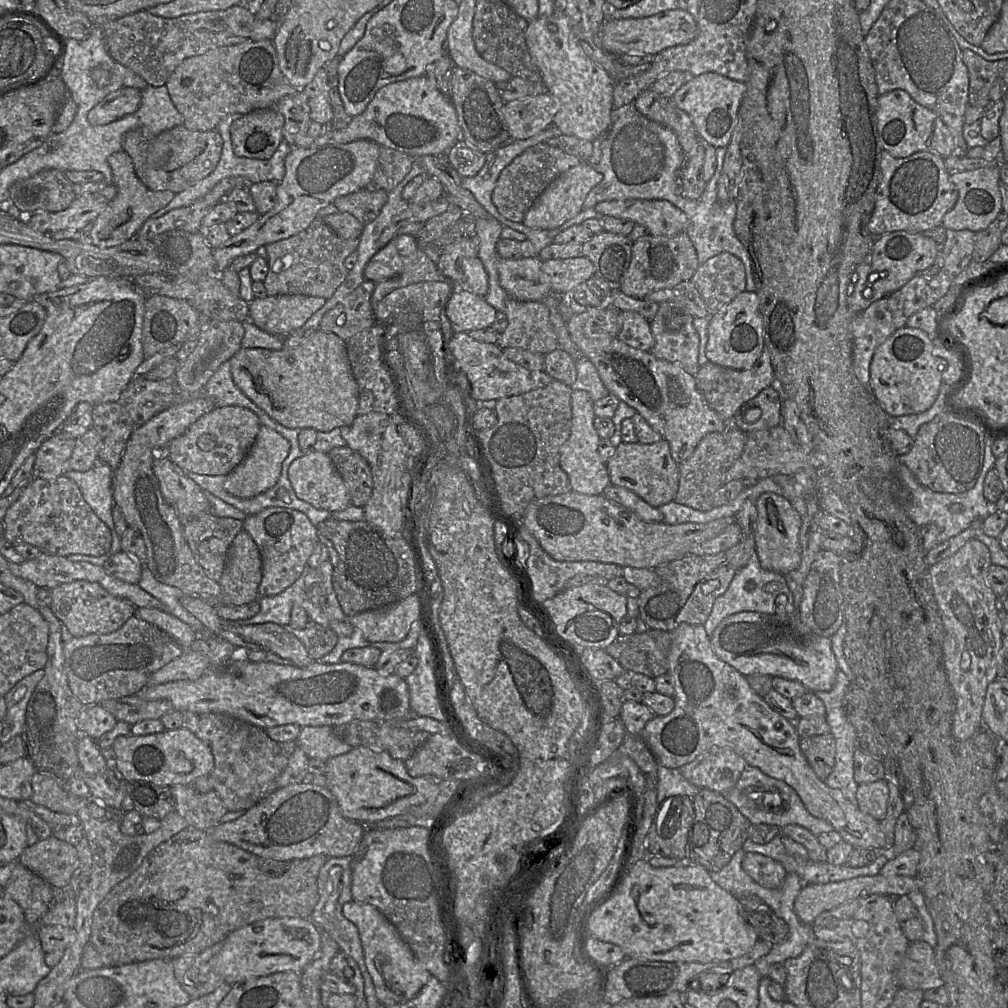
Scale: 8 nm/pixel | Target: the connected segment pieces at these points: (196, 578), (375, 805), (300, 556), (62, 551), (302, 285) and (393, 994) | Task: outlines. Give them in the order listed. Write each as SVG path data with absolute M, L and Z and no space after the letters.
M129 438L113 475L114 505L121 510L128 526L140 532L146 548L143 568L148 569L157 581L181 590L186 596L217 597L221 593L219 583L209 578L195 561L176 511L161 493L152 470L155 457L156 452L150 446Z
M365 746L352 747L345 753L325 762L326 787L337 799L343 816L371 827L378 821L403 815L415 805L426 802L438 795L438 780L433 776L411 777L405 768L405 761L395 759L387 751L373 750Z
M268 508L247 515L243 530L251 536L261 555L262 579L258 597L275 596L291 586L300 577L318 543L316 526L302 512L288 508Z
M65 475L51 480L33 478L7 509L3 524L6 541L30 544L46 555L101 556L112 542L108 527L91 510L77 484Z
M316 217L307 229L263 248L268 263L268 272L263 280L267 296L305 295L328 300L344 282L349 273L344 261L357 250L359 238L342 239L322 218Z
M350 901L342 906L342 913L358 929L364 960L381 1004L404 1003L414 998L427 983L431 974L414 956L393 924L374 906Z

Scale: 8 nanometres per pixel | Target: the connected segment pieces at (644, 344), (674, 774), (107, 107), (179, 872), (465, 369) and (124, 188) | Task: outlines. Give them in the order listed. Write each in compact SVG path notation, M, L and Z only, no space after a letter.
M620 311L619 315L622 327L617 335L618 340L632 348L651 351L654 346L654 338L649 321L634 311Z
M662 765L657 767L656 789L659 806L672 796L680 795L693 798L699 790L682 776L679 769L667 768Z
M122 87L106 95L87 115L91 125L106 125L138 109L141 91L132 87Z
M187 828L154 848L144 858L141 865L129 877L117 884L99 903L92 917L89 943L101 955L107 967L118 967L155 959L174 959L184 955L197 955L215 944L222 942L229 933L267 918L310 919L319 899L317 886L318 874L327 859L328 857L325 855L316 855L310 858L290 861L265 859L233 844L216 841L210 835L210 831Z
M455 331L448 343L457 370L463 372L471 385L471 396L477 401L498 400L544 388L552 380L544 371L531 371L507 359L496 344L479 342L465 331Z
M123 150L111 154L107 161L117 189L116 196L107 203L94 222L82 231L87 240L98 248L118 246L136 236L143 223L175 196L172 191L152 191L145 187L135 173L131 157Z

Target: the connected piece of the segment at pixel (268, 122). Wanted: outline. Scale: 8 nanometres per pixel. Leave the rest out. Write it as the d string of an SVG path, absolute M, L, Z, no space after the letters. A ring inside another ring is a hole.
M257 109L230 126L233 152L238 157L268 160L283 141L284 116L276 109Z

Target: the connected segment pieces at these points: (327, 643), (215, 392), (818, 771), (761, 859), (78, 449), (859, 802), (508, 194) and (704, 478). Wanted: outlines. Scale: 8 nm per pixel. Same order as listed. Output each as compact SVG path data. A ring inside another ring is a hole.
M311 620L301 630L294 629L289 625L283 627L302 643L313 661L317 661L331 652L338 640L338 636L330 628L323 627Z
M225 361L208 380L203 394L212 399L215 407L236 405L256 412L254 402L235 385L229 361Z
M830 733L800 738L802 754L815 775L824 781L831 773L835 763L835 740Z
M755 852L745 853L741 867L755 883L769 889L780 888L787 875L780 862Z
M93 428L83 436L76 438L76 444L70 459L67 461L67 471L85 472L94 466L102 448L102 437Z
M886 780L866 783L857 788L856 805L862 812L879 821L886 813L888 797Z
M542 142L529 147L501 171L492 193L492 202L501 216L521 223L527 211L548 185L560 174L578 164L580 160L577 157L547 143Z
M727 424L721 432L706 434L699 441L692 454L678 464L679 482L673 501L697 511L710 511L714 507L714 494L725 484L726 472L742 454L745 441L746 434L732 424Z

